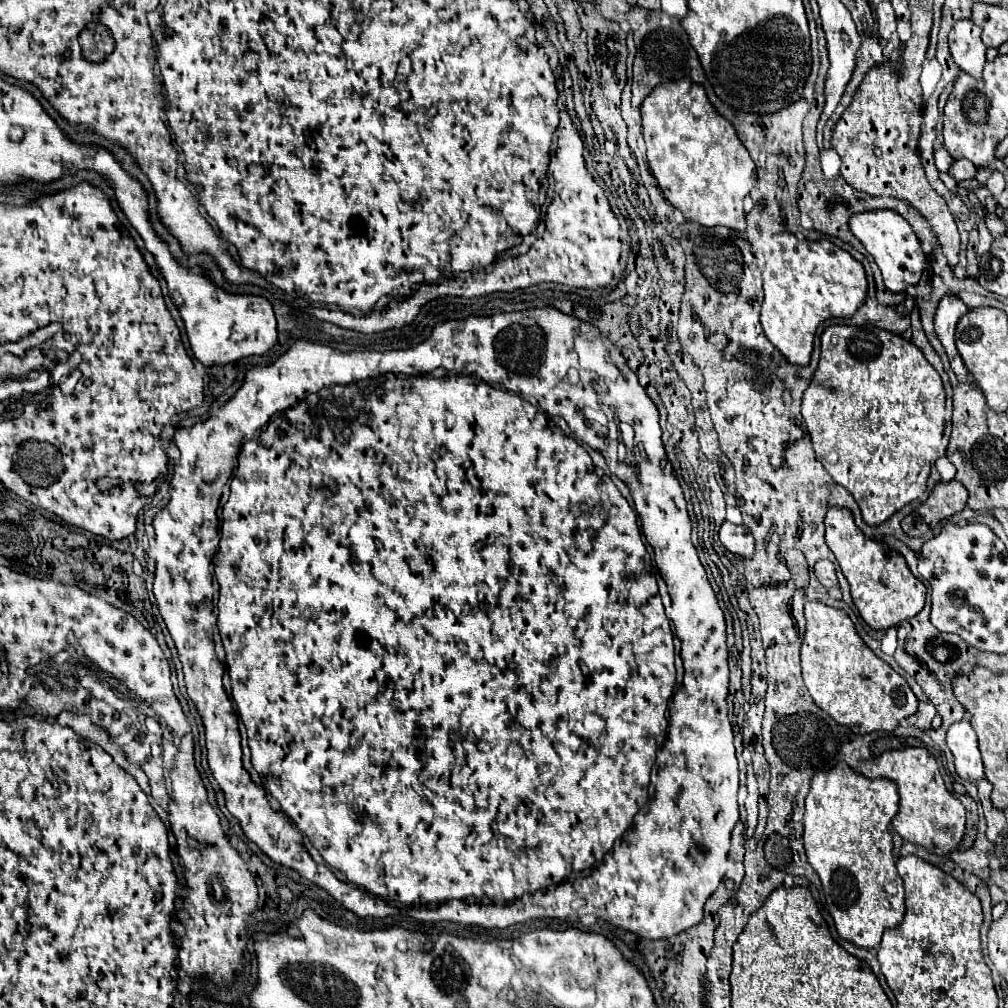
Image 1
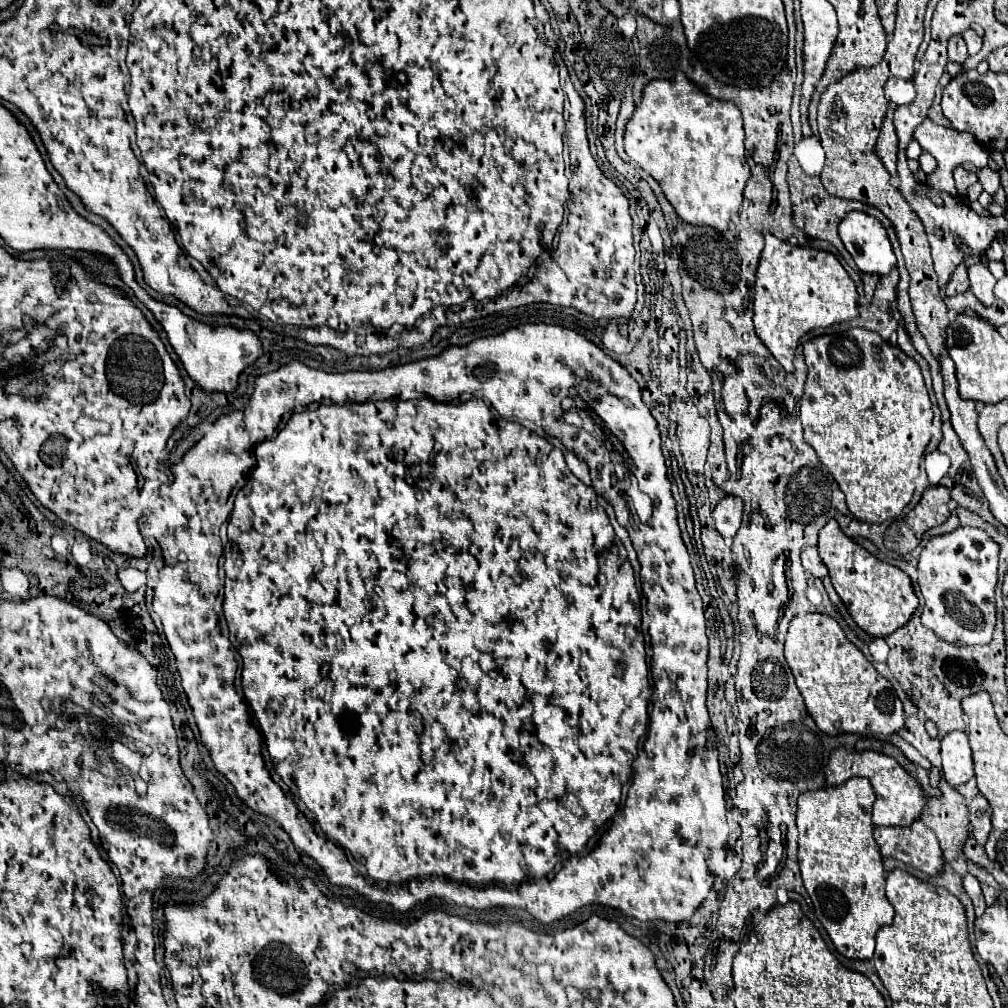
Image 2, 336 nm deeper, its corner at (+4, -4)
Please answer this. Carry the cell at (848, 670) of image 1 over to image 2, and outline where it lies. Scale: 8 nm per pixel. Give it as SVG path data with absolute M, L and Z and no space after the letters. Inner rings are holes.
M803 612L797 614L787 630L785 636L785 660L795 676L797 688L805 700L805 708L825 734L843 734L843 732L879 732L883 736L889 736L893 732L899 732L905 724L905 712L903 704L897 698L893 686L889 680L885 680L869 662L867 658L845 638L841 626L827 614L819 612Z

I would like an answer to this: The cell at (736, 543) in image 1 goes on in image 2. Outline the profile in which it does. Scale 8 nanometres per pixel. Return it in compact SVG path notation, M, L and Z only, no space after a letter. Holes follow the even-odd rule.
M725 496L713 510L715 526L723 538L733 538L741 526L743 502L735 496Z

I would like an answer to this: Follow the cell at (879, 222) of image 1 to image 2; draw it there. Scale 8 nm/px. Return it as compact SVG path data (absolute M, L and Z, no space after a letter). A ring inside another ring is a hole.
M847 214L839 222L839 236L861 272L887 274L895 266L889 236L883 224L869 214Z

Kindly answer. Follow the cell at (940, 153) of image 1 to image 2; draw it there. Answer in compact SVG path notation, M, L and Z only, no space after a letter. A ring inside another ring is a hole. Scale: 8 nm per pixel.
M925 118L917 128L915 128L915 134L913 138L921 144L921 148L925 152L929 152L935 160L937 160L937 170L935 174L929 174L927 176L927 184L933 186L935 190L941 190L941 192L947 192L951 196L958 196L958 192L953 180L953 170L961 164L961 162L969 162L971 166L975 168L985 168L987 166L987 160L989 160L989 150L985 150L983 146L979 146L979 142L975 142L975 136L971 134L965 134L965 132L957 132L957 130L951 130L951 128L943 128L935 122L931 122L929 118Z

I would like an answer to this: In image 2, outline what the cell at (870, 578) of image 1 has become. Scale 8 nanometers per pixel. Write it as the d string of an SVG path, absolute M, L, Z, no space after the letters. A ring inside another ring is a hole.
M835 520L827 522L827 526L819 532L817 548L821 560L829 568L829 576L835 592L843 600L855 624L863 628L867 634L875 638L885 638L893 634L897 628L901 628L917 610L919 600L913 592L909 576L903 570L877 560L863 546L847 538Z

